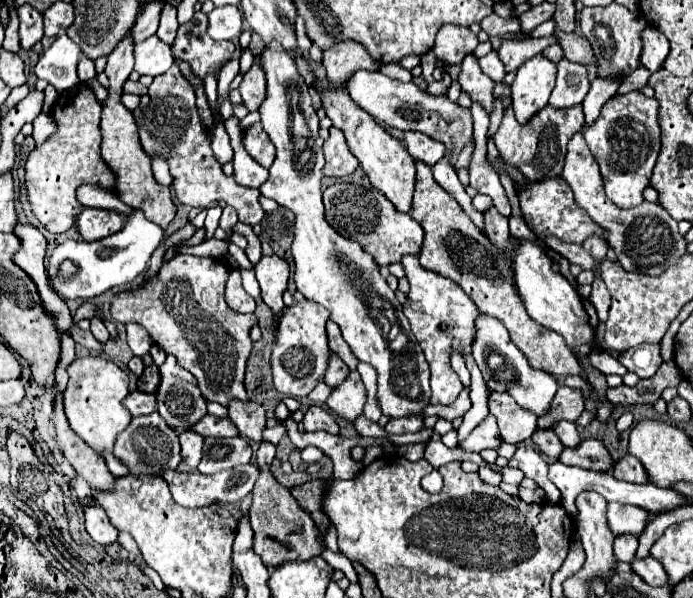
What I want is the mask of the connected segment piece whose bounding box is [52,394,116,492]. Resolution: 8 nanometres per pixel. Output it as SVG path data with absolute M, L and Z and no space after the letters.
M62 394L54 398L52 402L54 412L52 412L52 424L56 430L56 442L68 462L74 466L76 474L82 476L92 488L110 492L116 476L108 470L106 460L98 456L86 442L80 442L76 434L72 434L72 428L68 426L68 420L64 418L64 404L62 404Z

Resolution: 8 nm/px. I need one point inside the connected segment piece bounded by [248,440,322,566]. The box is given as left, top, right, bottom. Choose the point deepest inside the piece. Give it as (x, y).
(282, 530)

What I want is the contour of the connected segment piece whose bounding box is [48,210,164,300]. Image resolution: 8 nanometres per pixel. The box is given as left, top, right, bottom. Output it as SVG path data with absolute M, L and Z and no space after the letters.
M132 210L132 214L126 218L126 224L120 232L102 238L100 242L84 242L84 240L66 240L56 246L50 266L48 266L48 278L54 286L54 290L66 300L66 298L82 298L88 300L92 296L98 296L114 286L122 286L132 282L138 274L148 270L150 256L158 248L158 244L164 240L162 226L156 226L150 222L142 210Z

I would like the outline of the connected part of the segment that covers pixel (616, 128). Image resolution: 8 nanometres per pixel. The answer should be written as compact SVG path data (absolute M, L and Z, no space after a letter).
M640 90L610 98L594 124L586 126L584 140L600 164L604 180L604 192L612 204L620 208L640 206L644 202L644 188L650 184L652 168L660 152L660 126L658 126L658 102L646 98Z

